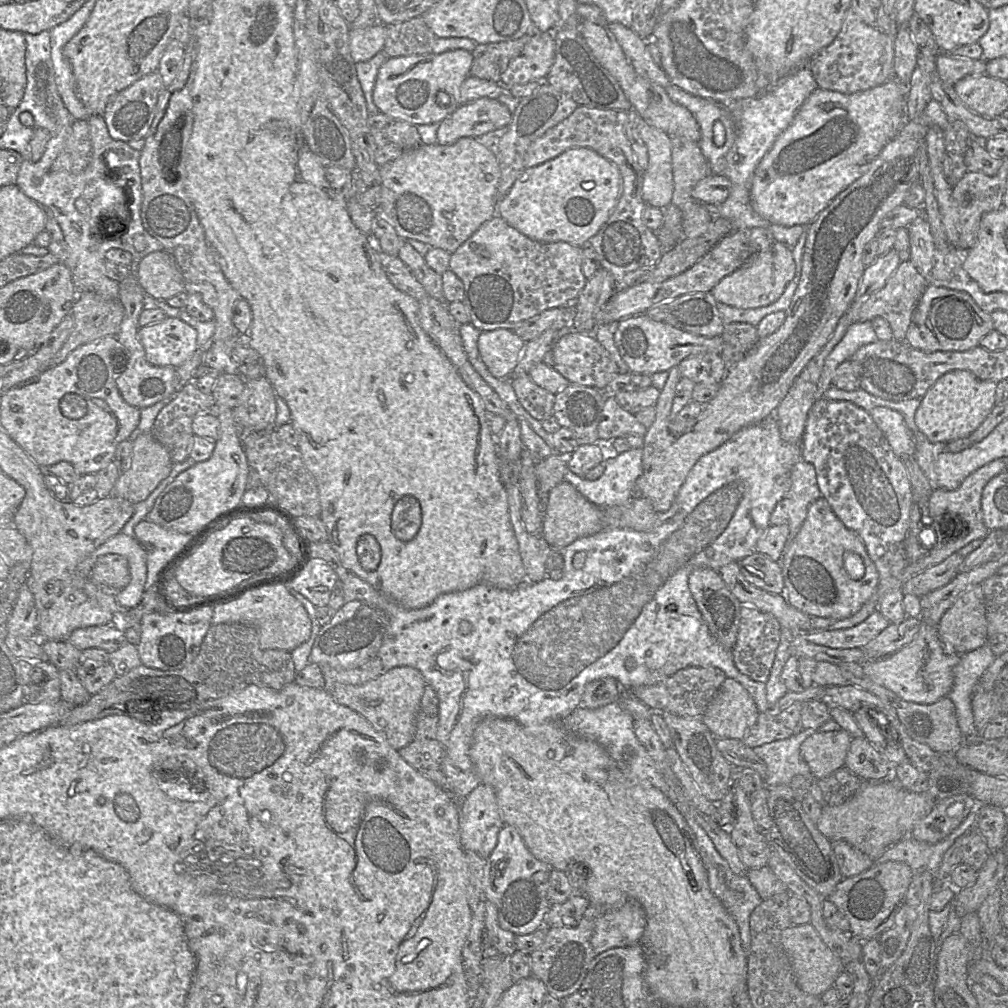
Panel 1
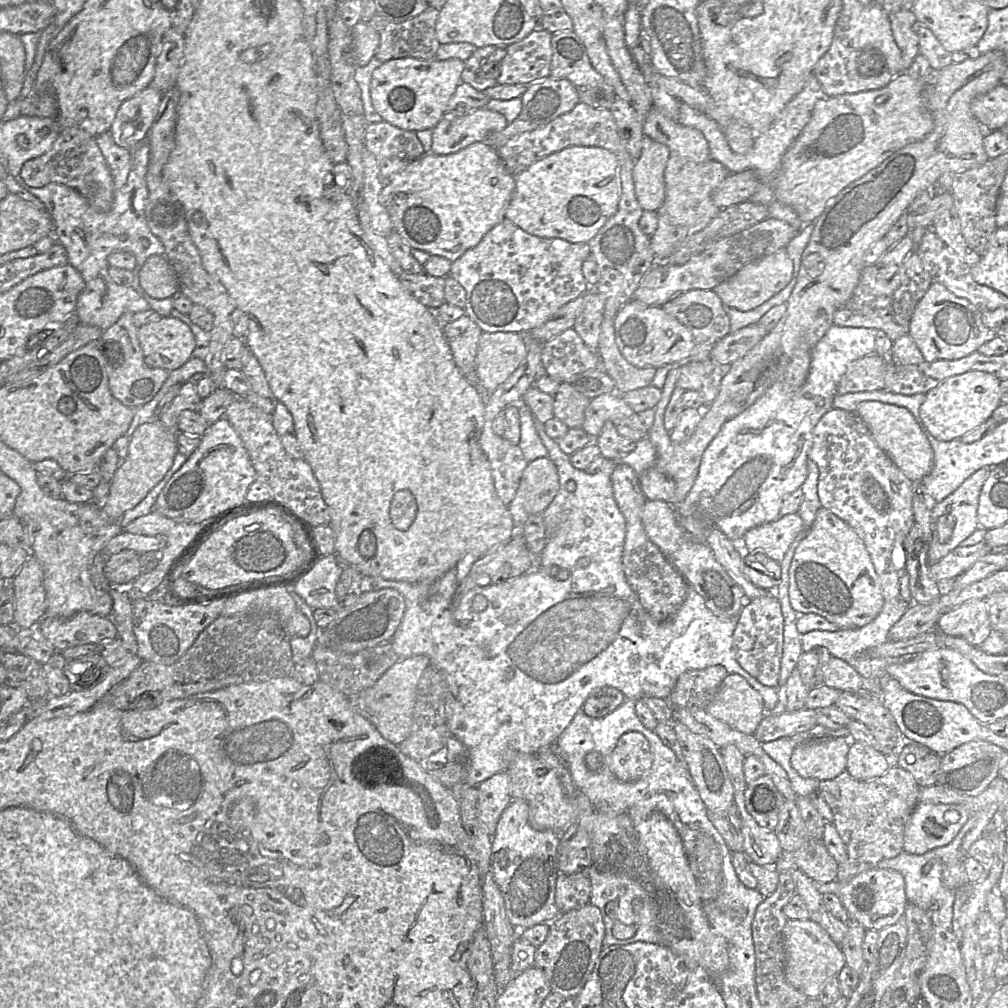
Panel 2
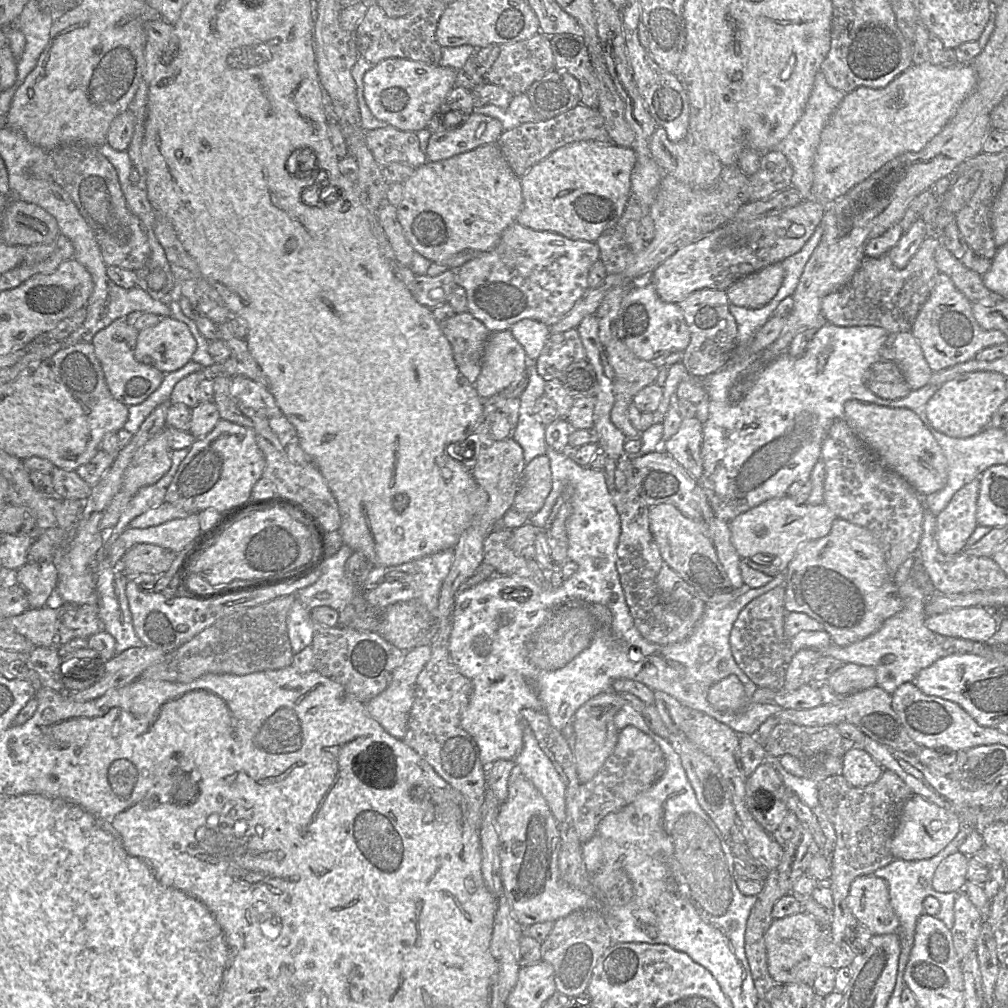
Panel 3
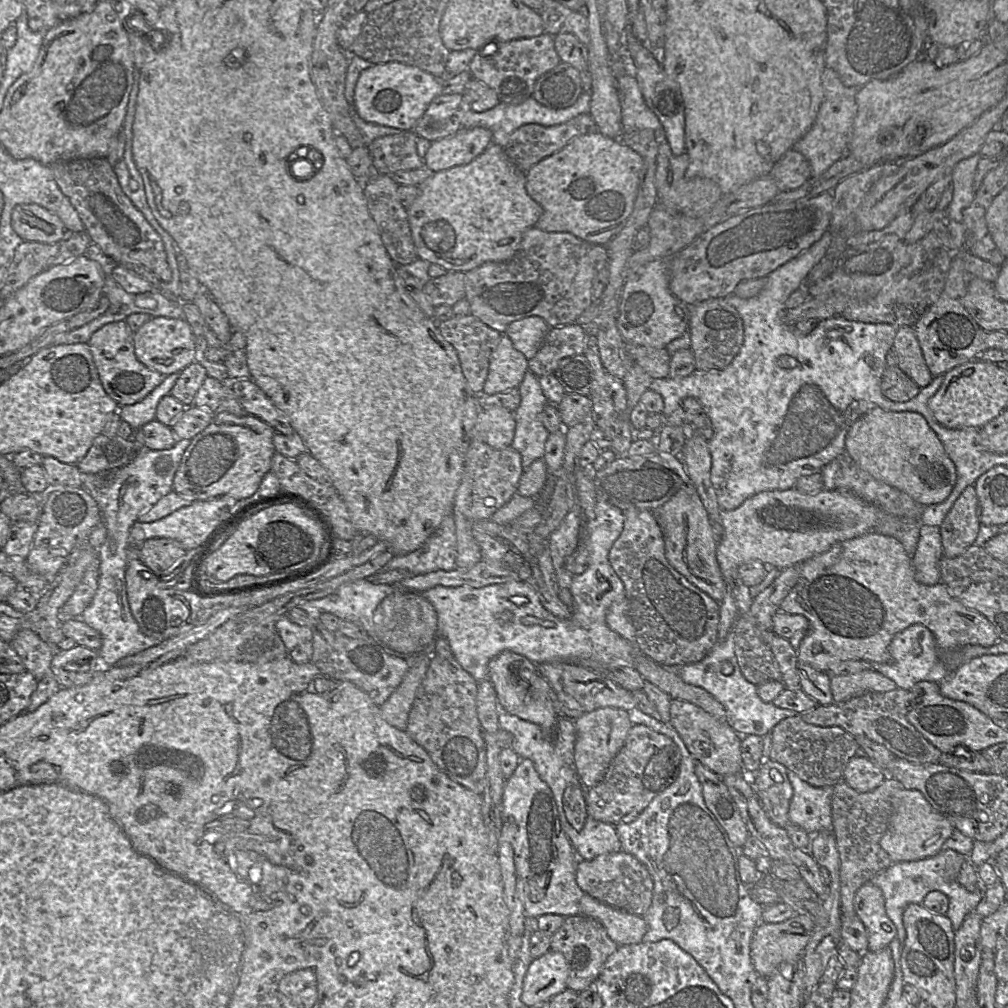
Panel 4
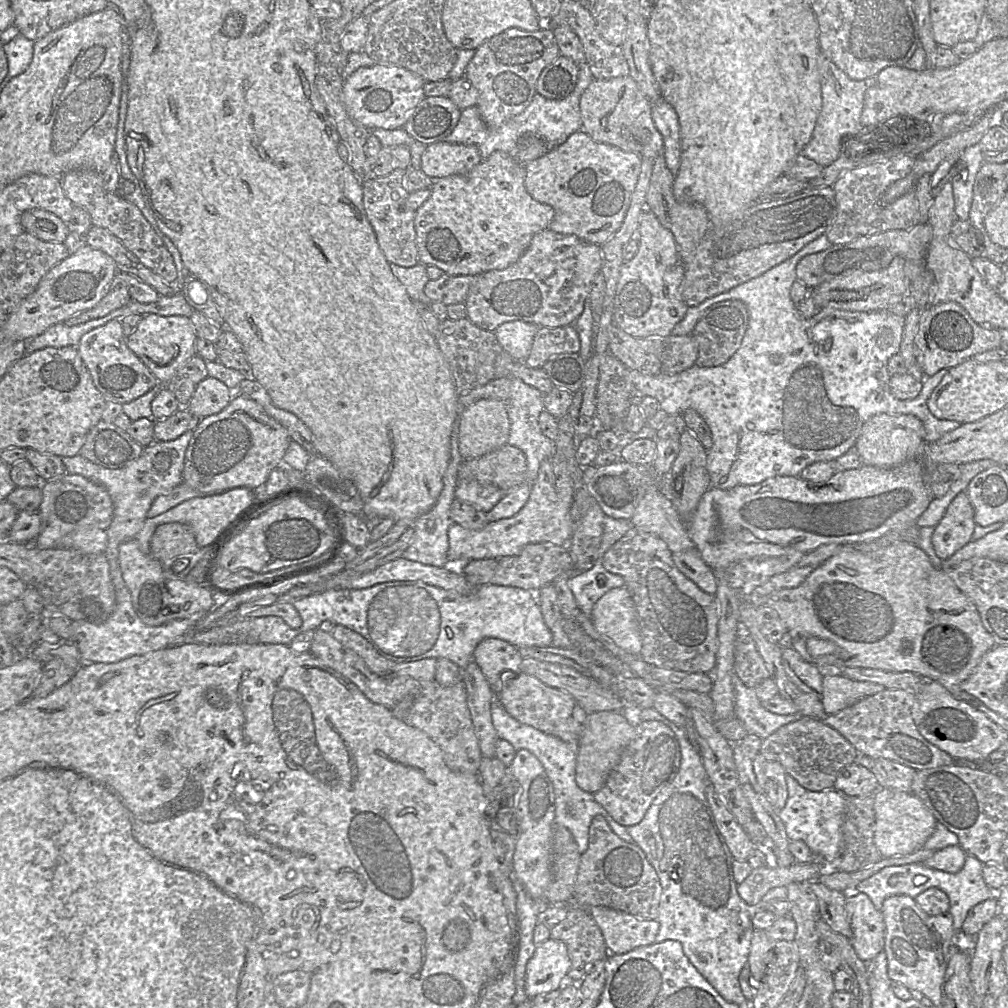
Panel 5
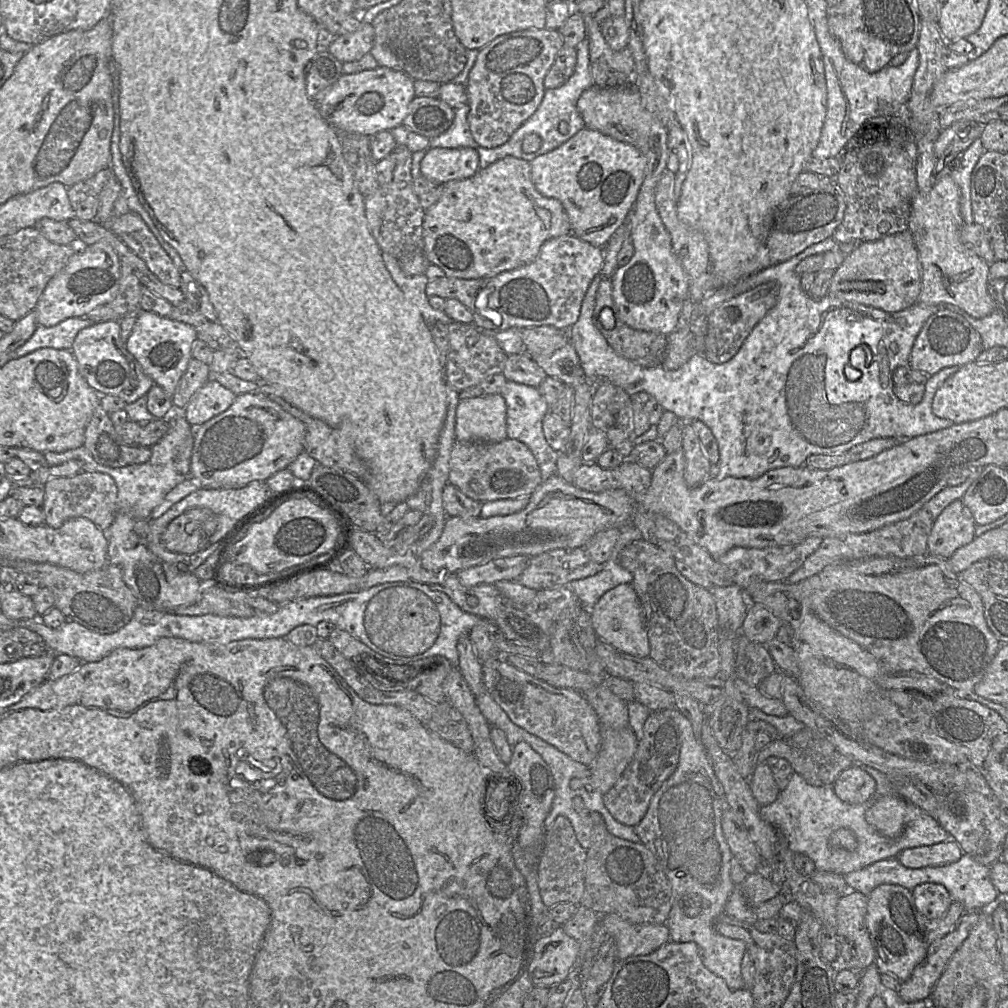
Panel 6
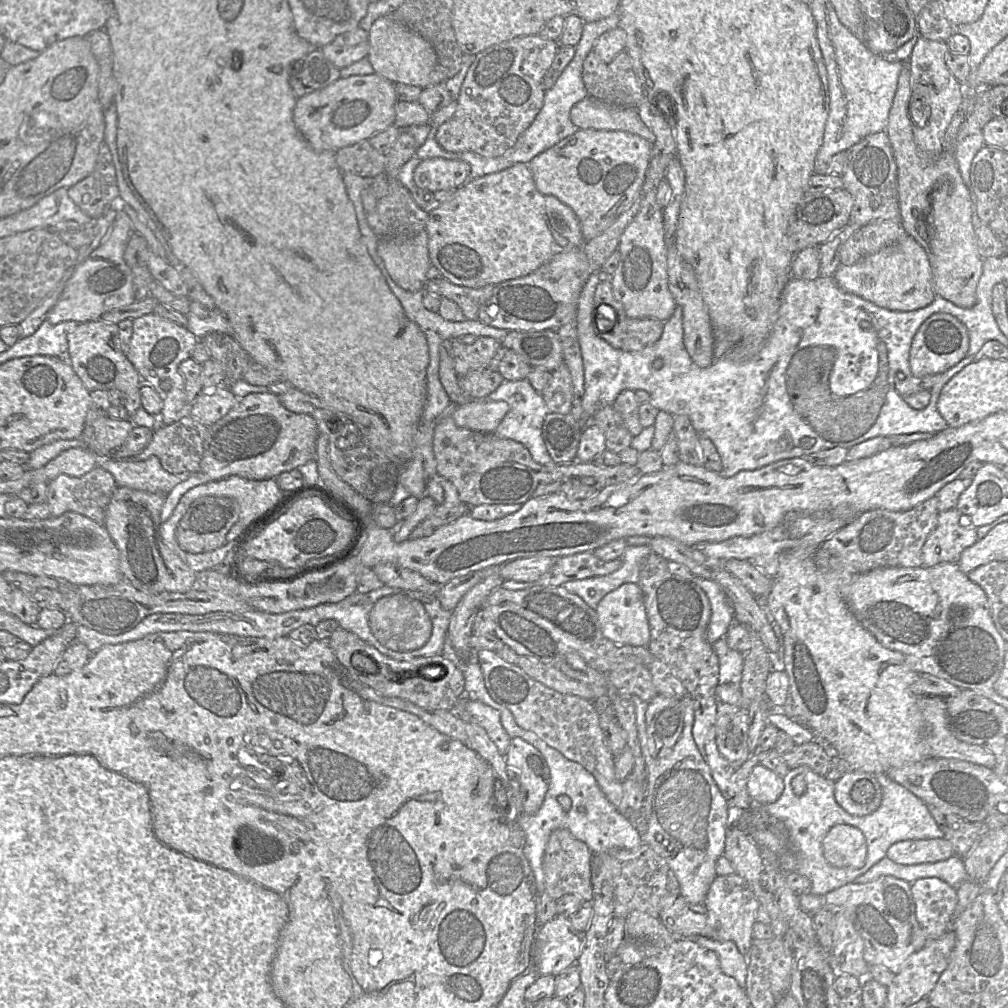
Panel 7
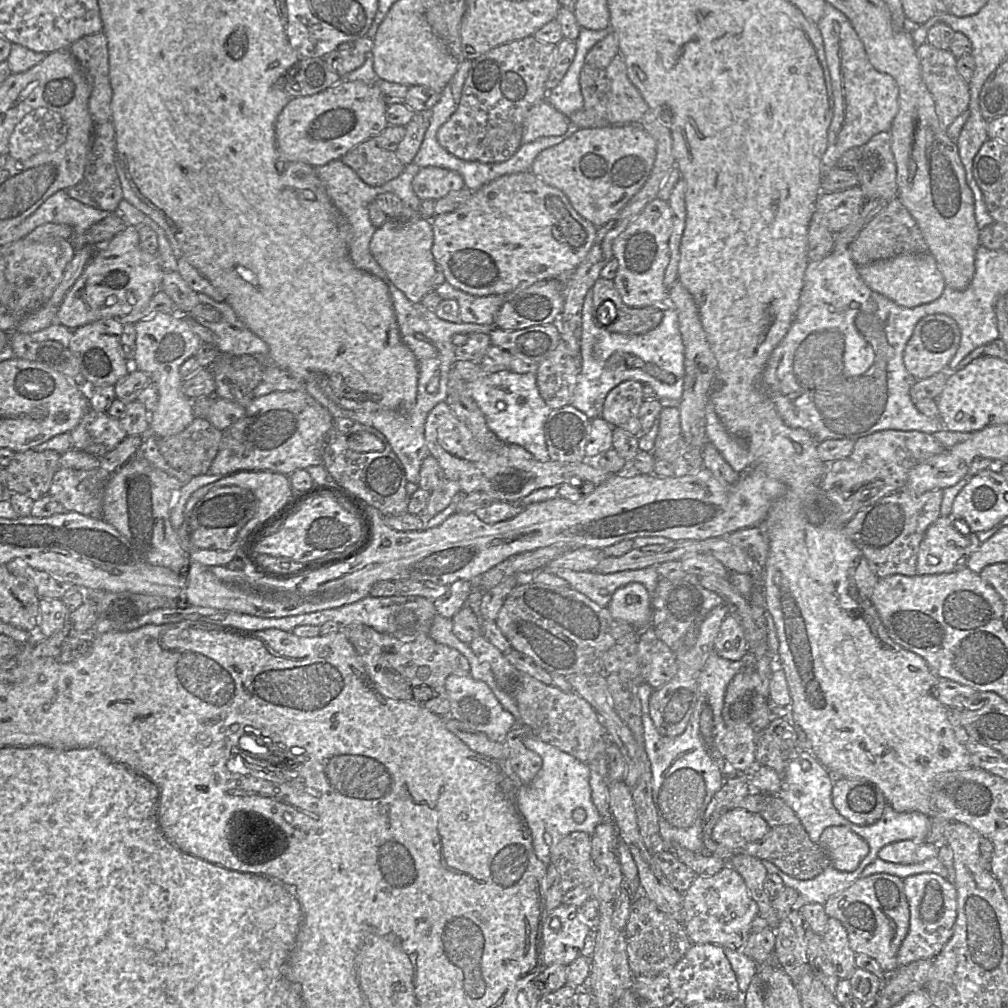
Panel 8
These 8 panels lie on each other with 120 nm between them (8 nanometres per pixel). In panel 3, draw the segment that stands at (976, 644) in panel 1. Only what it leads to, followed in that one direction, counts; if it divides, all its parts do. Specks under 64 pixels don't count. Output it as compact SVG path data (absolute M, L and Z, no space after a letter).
M966 607L926 617L926 627L942 636L988 642L995 634L1000 613L983 607Z

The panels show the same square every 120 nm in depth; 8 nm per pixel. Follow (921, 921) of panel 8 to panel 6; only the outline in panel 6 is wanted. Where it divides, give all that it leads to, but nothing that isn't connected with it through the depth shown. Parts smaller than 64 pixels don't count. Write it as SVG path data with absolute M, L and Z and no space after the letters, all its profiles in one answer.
M938 883L917 885L912 894L918 911L928 919L942 917L953 901L947 889Z

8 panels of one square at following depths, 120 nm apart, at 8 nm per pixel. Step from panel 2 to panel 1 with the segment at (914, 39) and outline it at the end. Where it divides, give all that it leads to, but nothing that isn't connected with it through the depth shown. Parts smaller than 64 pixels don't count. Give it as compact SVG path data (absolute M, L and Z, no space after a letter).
M899 26L894 40L894 77L907 86L917 66L918 49L908 26Z

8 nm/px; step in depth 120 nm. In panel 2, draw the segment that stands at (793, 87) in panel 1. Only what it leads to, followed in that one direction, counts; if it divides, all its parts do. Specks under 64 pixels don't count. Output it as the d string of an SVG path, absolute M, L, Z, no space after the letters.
M811 74L803 89L787 103L769 130L754 136L753 147L746 154L734 153L729 147L725 134L718 123L684 102L680 104L678 122L701 131L708 142L711 159L721 163L729 173L753 170L758 176L759 185L749 201L769 206L775 201L773 179L780 169L783 155L810 121L816 102L827 97L829 96L822 90L818 79L814 74Z

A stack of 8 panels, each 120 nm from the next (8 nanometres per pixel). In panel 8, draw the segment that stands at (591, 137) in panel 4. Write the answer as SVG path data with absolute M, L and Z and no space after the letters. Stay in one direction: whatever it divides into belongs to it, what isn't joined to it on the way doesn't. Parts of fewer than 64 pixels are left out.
M639 124L579 128L563 142L540 152L531 172L561 190L579 215L600 227L643 187L655 158L656 141Z

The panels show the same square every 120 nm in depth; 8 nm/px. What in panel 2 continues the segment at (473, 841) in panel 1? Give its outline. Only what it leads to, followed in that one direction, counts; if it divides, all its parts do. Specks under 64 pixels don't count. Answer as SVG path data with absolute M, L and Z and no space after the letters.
M506 771L498 772L481 782L477 789L480 822L494 836L500 816L511 801L510 777Z

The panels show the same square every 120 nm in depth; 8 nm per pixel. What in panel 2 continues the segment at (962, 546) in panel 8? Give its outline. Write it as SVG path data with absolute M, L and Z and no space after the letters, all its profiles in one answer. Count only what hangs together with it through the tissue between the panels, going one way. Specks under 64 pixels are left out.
M993 467L979 469L967 478L952 494L934 505L931 513L932 538L927 550L929 564L939 561L953 549L960 546L961 542L979 527L977 520L979 496L991 468Z

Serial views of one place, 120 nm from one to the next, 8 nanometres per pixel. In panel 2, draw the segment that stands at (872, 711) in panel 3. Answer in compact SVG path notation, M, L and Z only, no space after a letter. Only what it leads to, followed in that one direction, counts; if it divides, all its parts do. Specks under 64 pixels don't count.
M813 709L785 711L778 716L765 715L753 735L758 742L765 743L807 732L815 725L817 722Z

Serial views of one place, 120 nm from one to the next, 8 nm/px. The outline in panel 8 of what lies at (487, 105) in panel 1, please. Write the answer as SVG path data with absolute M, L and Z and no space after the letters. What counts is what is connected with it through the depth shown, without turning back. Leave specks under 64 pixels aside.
M427 166L419 168L412 188L420 200L438 200L452 191L465 187L463 177L456 171Z

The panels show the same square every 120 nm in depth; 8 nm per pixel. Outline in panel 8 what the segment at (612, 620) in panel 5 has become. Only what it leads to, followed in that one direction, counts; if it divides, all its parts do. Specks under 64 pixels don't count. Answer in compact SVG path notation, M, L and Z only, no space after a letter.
M629 583L617 589L607 607L616 621L641 629L650 626L652 608L646 588L640 583Z

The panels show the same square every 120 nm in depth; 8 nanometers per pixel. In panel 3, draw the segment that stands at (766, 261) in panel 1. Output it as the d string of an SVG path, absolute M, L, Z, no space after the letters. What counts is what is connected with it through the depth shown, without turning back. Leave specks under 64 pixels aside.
M775 263L739 279L725 292L730 304L759 309L773 299L783 279L782 264Z

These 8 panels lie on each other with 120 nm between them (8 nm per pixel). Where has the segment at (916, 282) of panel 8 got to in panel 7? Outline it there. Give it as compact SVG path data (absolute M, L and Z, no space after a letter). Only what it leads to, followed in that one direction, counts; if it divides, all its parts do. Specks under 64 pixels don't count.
M910 235L867 255L853 265L840 264L834 279L842 290L891 311L918 310L928 306L936 297L927 253Z

